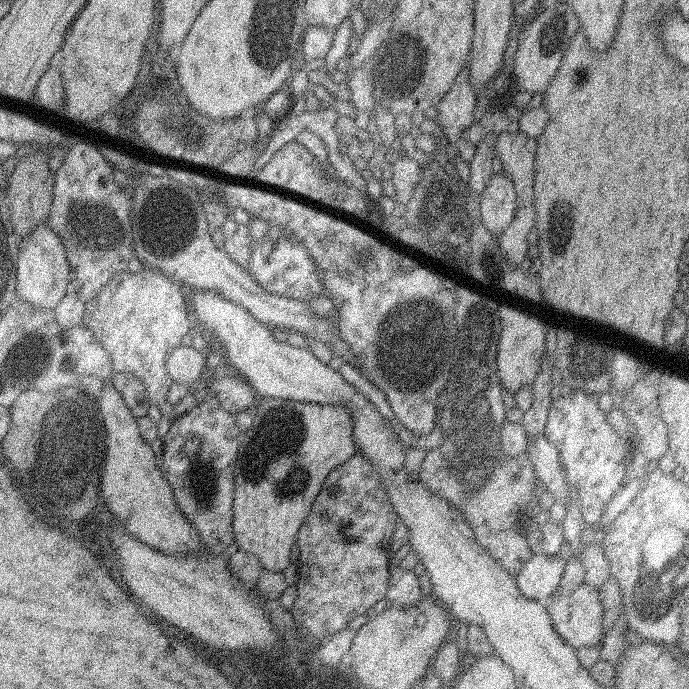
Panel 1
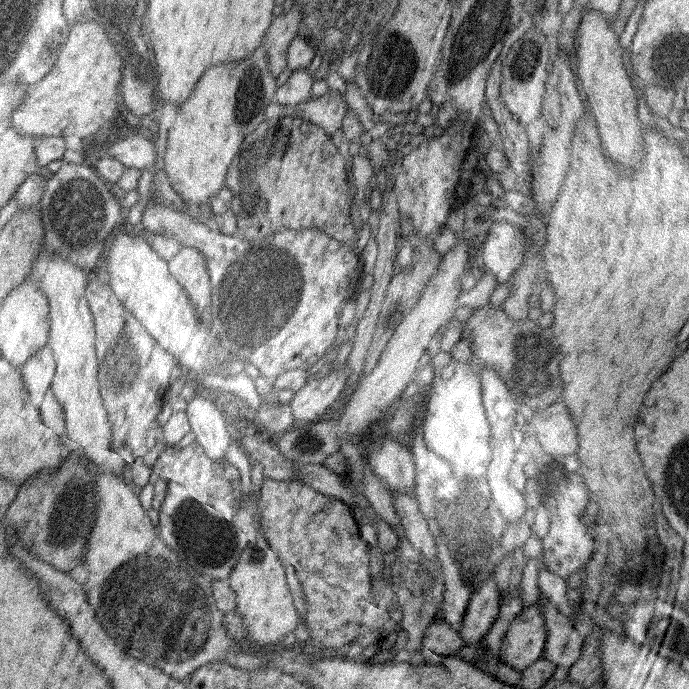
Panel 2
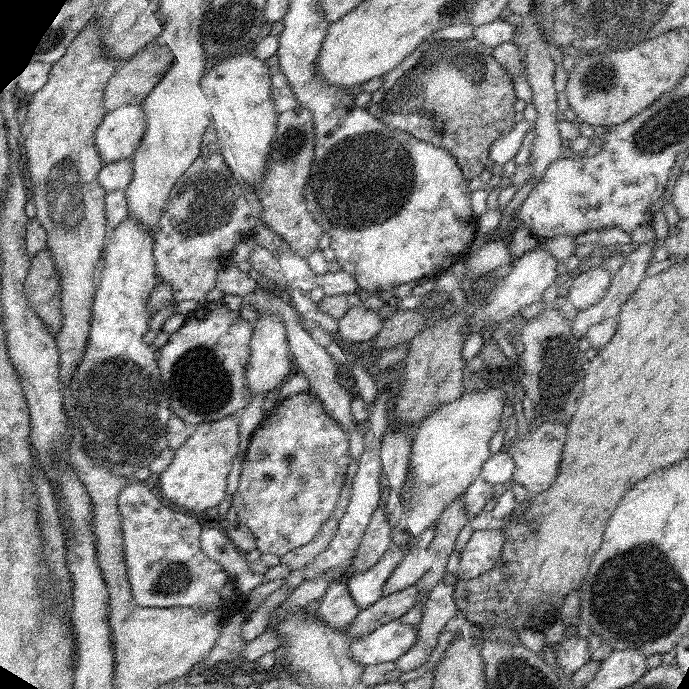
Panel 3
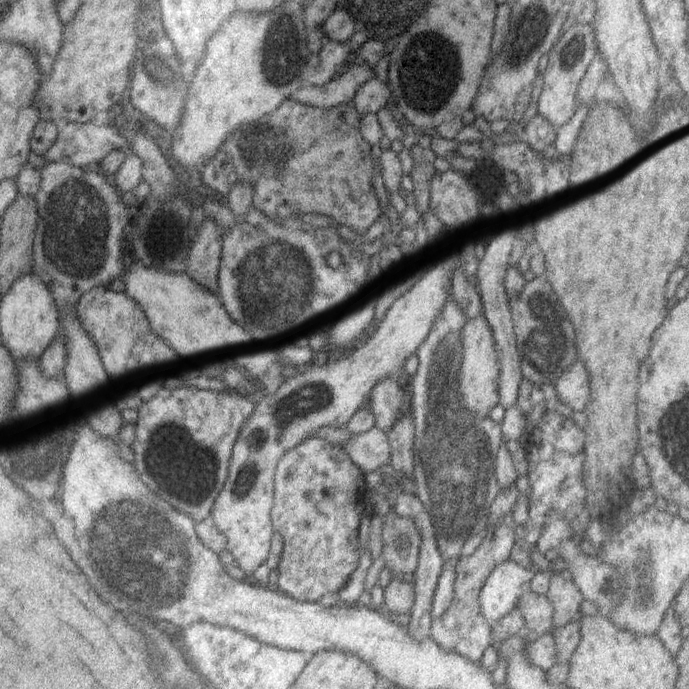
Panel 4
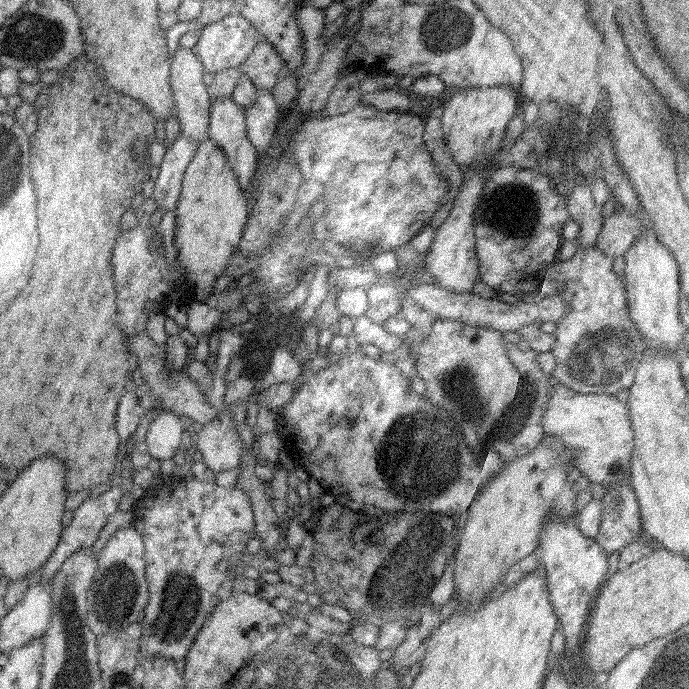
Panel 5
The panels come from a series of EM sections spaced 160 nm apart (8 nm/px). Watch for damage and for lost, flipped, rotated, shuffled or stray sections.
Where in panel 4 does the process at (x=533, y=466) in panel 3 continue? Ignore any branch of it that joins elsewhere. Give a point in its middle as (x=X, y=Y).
(x=573, y=388)

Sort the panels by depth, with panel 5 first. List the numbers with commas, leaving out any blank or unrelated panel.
5, 3, 2, 4, 1

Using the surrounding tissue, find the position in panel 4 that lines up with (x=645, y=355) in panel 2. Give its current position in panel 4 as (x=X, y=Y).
(x=636, y=308)

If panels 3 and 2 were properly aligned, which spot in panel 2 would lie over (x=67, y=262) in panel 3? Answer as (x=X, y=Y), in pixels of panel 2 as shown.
(x=42, y=509)

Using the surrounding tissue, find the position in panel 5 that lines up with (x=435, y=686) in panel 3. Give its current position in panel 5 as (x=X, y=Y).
(x=148, y=34)

